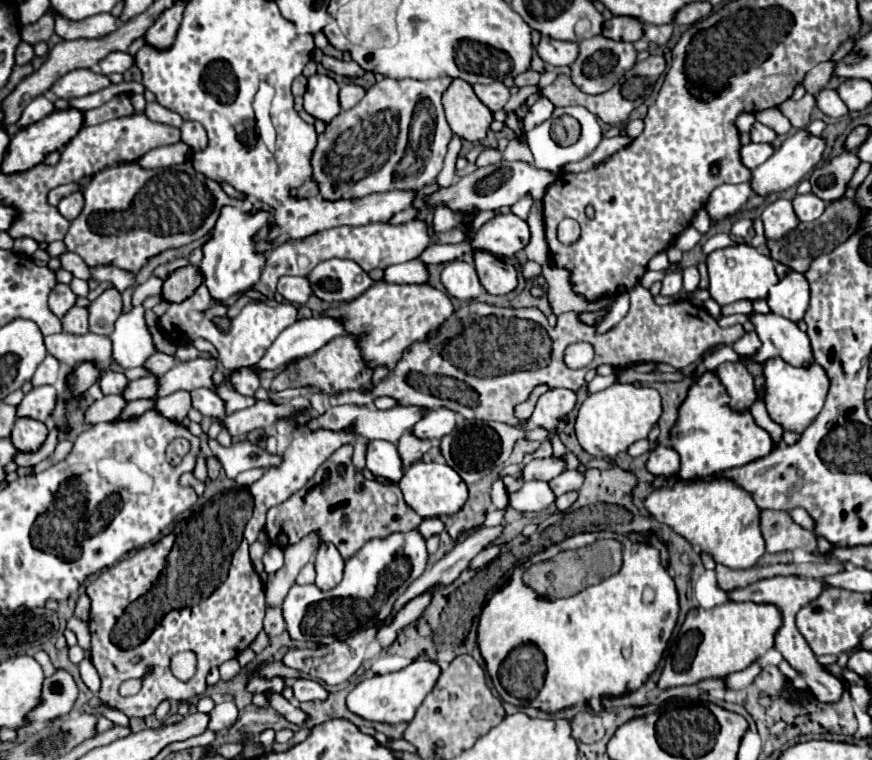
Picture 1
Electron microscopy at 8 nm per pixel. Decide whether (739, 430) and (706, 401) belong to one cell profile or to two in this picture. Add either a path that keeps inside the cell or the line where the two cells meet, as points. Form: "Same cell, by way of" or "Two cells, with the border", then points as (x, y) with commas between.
Same cell, by way of (723, 419)

